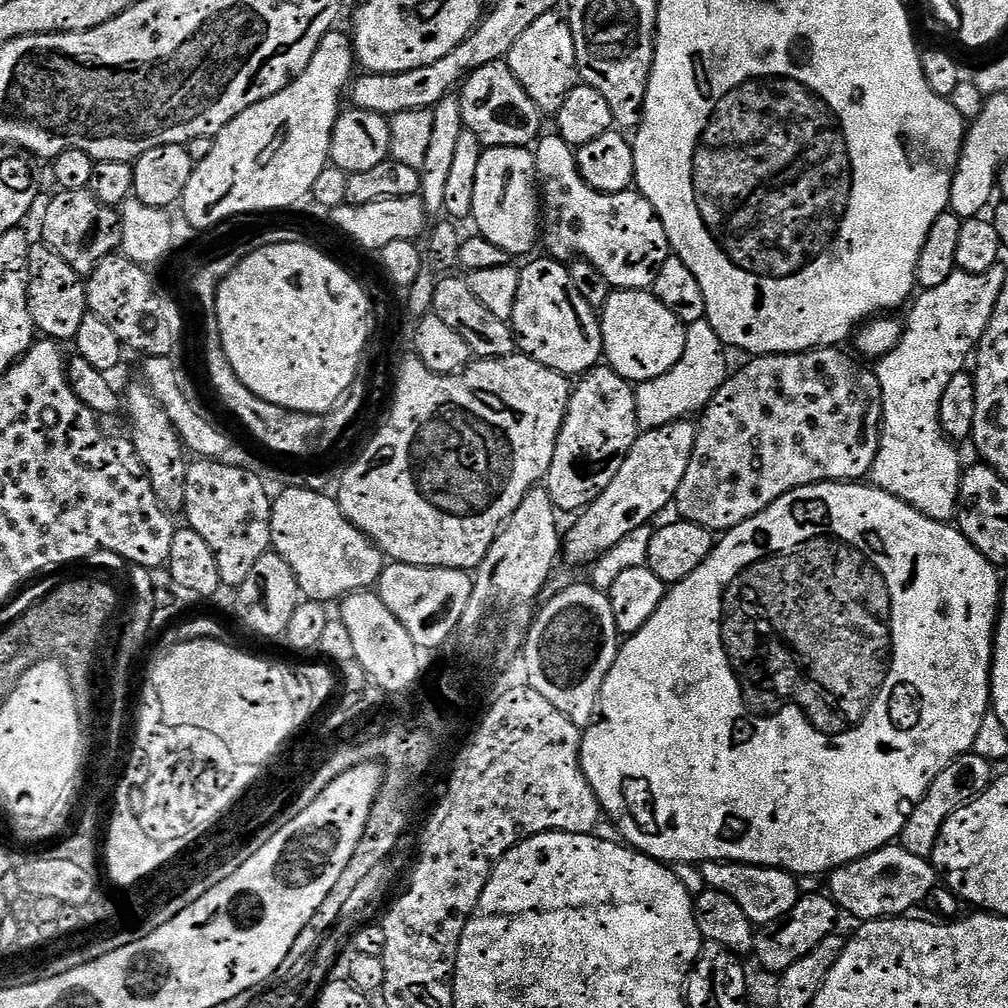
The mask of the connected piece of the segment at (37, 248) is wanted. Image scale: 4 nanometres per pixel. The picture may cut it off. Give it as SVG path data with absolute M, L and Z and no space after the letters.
M43 242L33 243L28 249L28 309L33 329L57 342L75 341L82 320L89 314L85 277Z

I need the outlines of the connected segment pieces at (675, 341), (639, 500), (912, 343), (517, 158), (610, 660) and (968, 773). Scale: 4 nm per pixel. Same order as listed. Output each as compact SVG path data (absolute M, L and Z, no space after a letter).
M614 290L598 312L607 367L633 385L666 374L688 348L688 329L648 290Z
M691 419L675 420L661 428L641 431L634 446L630 446L630 454L626 454L626 462L622 462L622 470L614 474L614 482L573 519L577 520L572 529L563 533L563 559L572 566L591 565L599 556L618 546L630 530L655 521L655 516L676 499L676 491L682 485L694 452L696 432L697 425Z
M997 266L982 274L956 270L940 286L923 289L911 305L912 313L906 316L904 334L898 346L894 346L890 354L883 356L874 368L882 390L884 422L880 433L880 450L870 473L871 483L902 498L904 502L926 514L929 520L948 522L958 512L962 463L960 464L960 456L956 453L957 445L944 435L940 425L940 403L942 394L946 394L946 386L950 386L950 378L965 371L964 363L967 360L969 363L991 320L991 315L994 314L995 304L1006 281L1002 269L1003 267Z
M485 148L478 162L478 174L474 178L474 206L471 219L476 220L475 231L485 236L494 246L506 250L509 258L527 257L542 236L542 204L538 199L536 157L528 148Z
M577 582L556 597L544 600L544 609L527 625L522 659L529 675L528 687L538 690L574 726L581 730L597 719L602 682L610 674L620 652L622 634L614 622L608 593L599 592L590 582Z
M973 754L959 756L950 766L946 766L946 770L942 770L942 774L934 778L926 795L916 804L911 805L904 821L904 830L898 837L903 848L910 850L910 854L931 857L938 842L938 834L950 818L950 814L954 814L961 806L969 804L988 789L994 779L992 770L994 770L993 765L986 758Z

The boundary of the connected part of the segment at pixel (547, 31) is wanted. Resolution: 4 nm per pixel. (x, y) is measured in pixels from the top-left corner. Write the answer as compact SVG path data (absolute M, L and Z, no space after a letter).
M559 11L547 12L538 18L538 22L530 22L530 26L522 30L522 38L514 42L506 62L514 78L518 78L522 90L534 98L534 106L538 106L541 114L555 114L562 110L566 94L570 94L570 90L574 90L580 80L574 34L567 19Z

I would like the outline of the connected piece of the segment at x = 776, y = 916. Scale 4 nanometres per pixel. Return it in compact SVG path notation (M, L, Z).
M708 862L703 865L704 877L710 888L717 888L722 894L730 894L742 910L746 910L746 918L750 918L757 926L773 924L775 920L781 920L800 901L802 889L799 888L797 877L791 872L785 872L782 868L764 868L761 864L734 864L731 862Z

